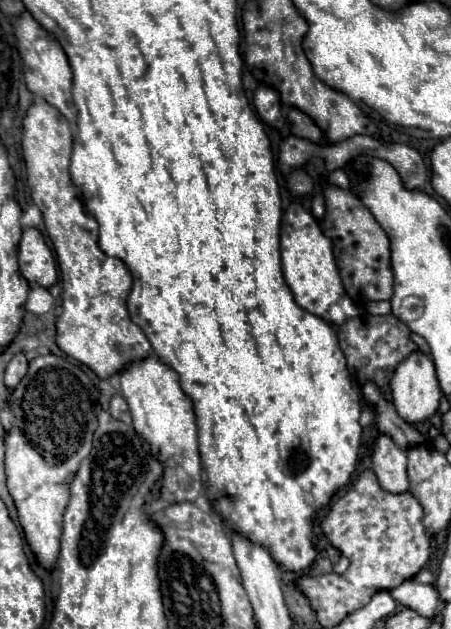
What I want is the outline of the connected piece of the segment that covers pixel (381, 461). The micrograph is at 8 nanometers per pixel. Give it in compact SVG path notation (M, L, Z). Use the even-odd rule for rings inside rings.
M379 434L373 442L373 472L383 490L401 494L409 490L407 482L407 452L401 450L389 436Z

